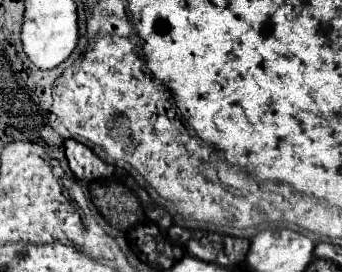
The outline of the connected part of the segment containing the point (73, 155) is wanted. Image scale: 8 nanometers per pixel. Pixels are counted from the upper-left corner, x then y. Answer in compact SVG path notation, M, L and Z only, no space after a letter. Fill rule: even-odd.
M67 139L65 141L65 155L73 175L81 181L95 181L95 179L109 179L115 173L115 167L101 161L87 145Z

